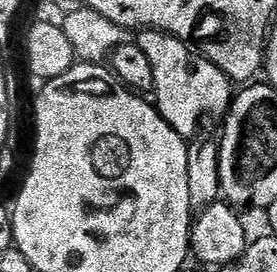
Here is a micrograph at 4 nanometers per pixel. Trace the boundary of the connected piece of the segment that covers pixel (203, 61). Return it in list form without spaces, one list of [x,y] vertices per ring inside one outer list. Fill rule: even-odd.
[[[142,30],[136,35],[135,41],[139,48],[143,48],[147,60],[151,60],[151,69],[155,71],[155,84],[151,91],[152,101],[163,116],[163,120],[167,120],[167,124],[171,124],[171,128],[175,128],[175,132],[179,132],[182,138],[192,140],[202,133],[201,121],[204,118],[220,119],[229,113],[235,97],[235,86],[211,59],[194,49],[190,43],[162,30]]]

